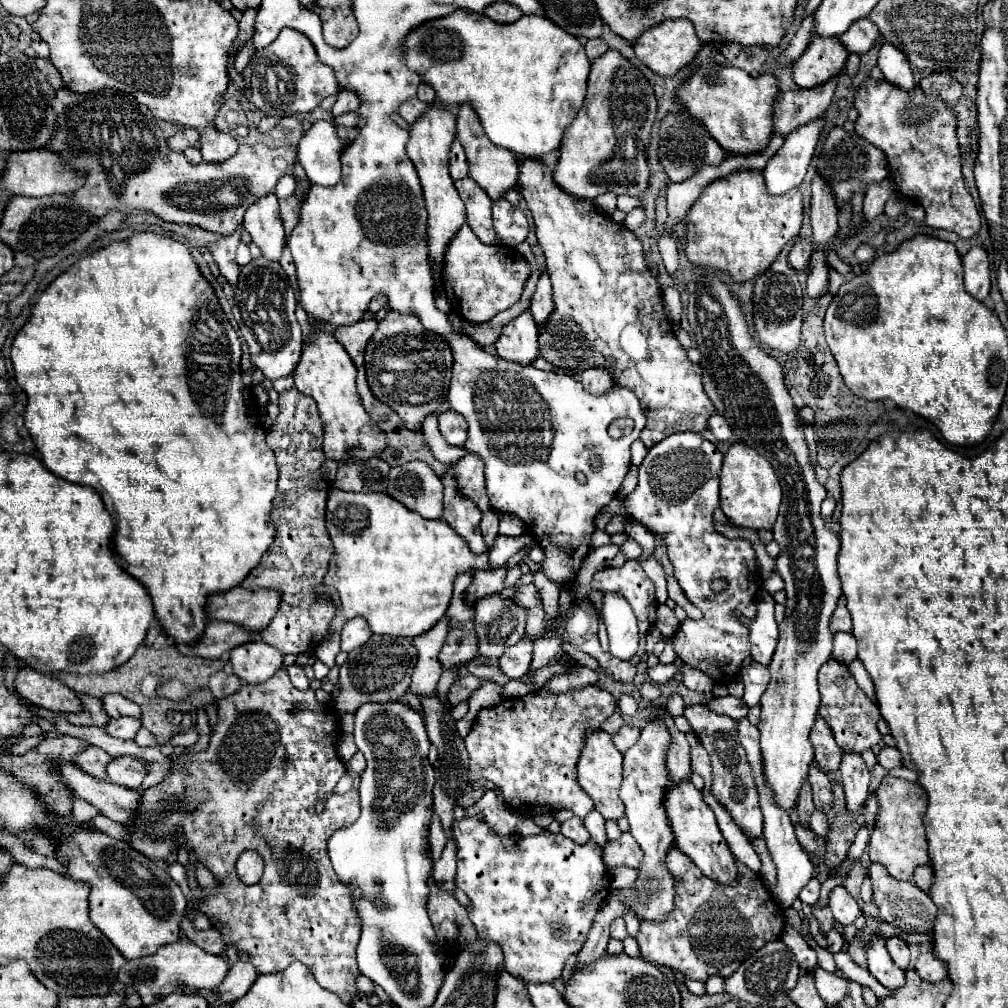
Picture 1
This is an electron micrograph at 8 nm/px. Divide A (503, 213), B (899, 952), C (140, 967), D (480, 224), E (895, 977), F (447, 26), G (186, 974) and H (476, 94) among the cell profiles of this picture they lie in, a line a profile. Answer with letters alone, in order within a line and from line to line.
A
B
C G
D
E
F H

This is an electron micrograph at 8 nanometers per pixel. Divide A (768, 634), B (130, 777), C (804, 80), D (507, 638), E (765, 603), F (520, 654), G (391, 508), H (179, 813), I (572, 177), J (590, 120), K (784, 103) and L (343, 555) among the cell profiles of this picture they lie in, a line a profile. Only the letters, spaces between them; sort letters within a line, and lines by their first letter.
A E
B
C
D
F
G L
H
I J
K

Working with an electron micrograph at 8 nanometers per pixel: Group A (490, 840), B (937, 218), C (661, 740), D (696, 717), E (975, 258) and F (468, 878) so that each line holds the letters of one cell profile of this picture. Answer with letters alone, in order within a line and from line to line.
A F
B
C
D
E

